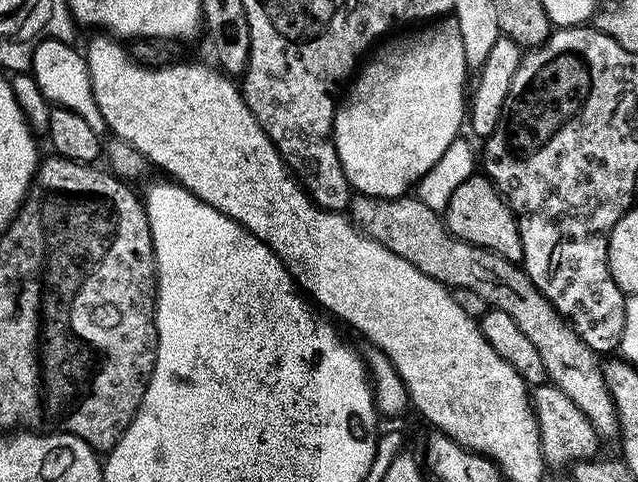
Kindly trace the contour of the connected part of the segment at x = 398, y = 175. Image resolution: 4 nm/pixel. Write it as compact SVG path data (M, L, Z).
M438 18L422 28L425 29L414 36L401 36L398 40L385 42L390 44L382 43L368 57L369 65L367 60L364 67L352 77L348 85L349 93L347 88L337 105L333 119L333 144L337 147L339 162L347 174L350 189L362 196L406 195L417 181L425 177L427 170L431 170L431 166L443 158L443 150L447 150L447 146L458 139L460 132L457 131L461 124L463 128L466 123L467 65L459 26L452 18Z

